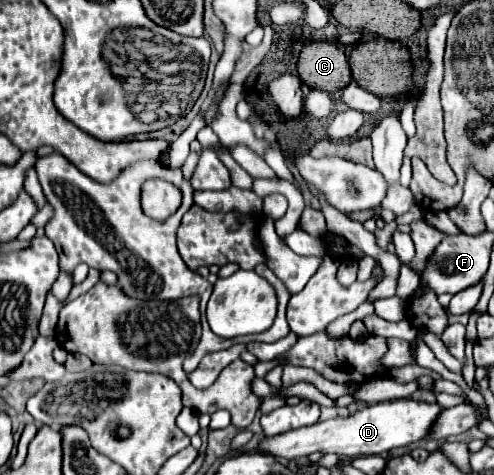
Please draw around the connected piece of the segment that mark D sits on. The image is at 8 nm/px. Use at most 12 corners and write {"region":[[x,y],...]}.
{"region":[[396,399],[266,437],[298,459],[380,455],[430,435],[442,407]]}

